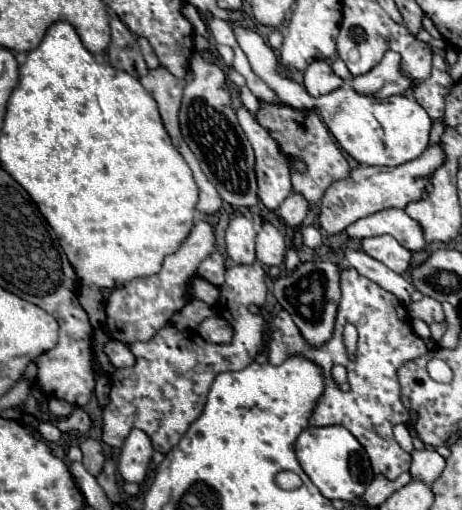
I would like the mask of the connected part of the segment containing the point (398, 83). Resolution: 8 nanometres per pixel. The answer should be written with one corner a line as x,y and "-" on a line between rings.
388,50
380,64
376,64
370,72
344,80
344,84
372,98
388,98
394,94
404,94
412,88
412,82
400,72
400,54
392,50

